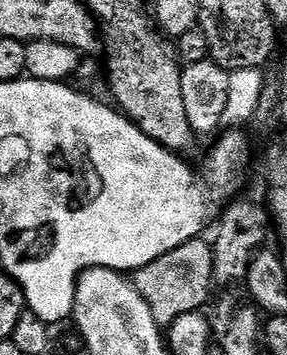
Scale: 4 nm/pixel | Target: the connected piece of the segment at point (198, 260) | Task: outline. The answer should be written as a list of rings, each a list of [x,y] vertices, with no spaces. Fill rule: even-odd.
[[[198,237],[187,241],[183,245],[171,249],[171,253],[163,253],[163,257],[151,261],[151,265],[140,267],[137,271],[132,272],[133,286],[143,297],[143,301],[147,301],[158,327],[162,329],[167,329],[172,323],[179,321],[179,317],[183,317],[183,313],[201,311],[204,303],[209,299],[209,290],[214,290],[213,249],[208,242],[204,243],[203,240],[204,238]]]

